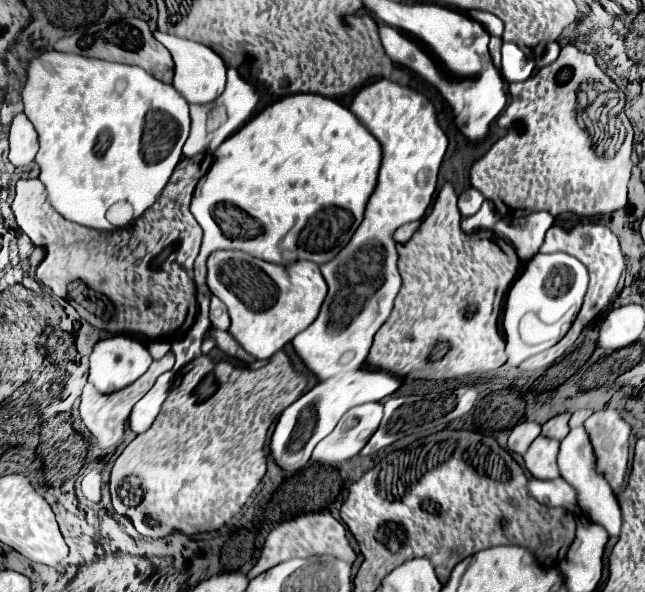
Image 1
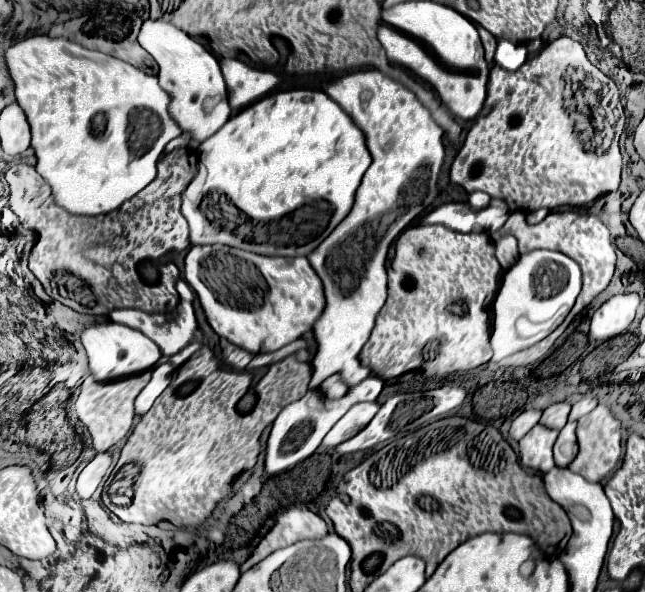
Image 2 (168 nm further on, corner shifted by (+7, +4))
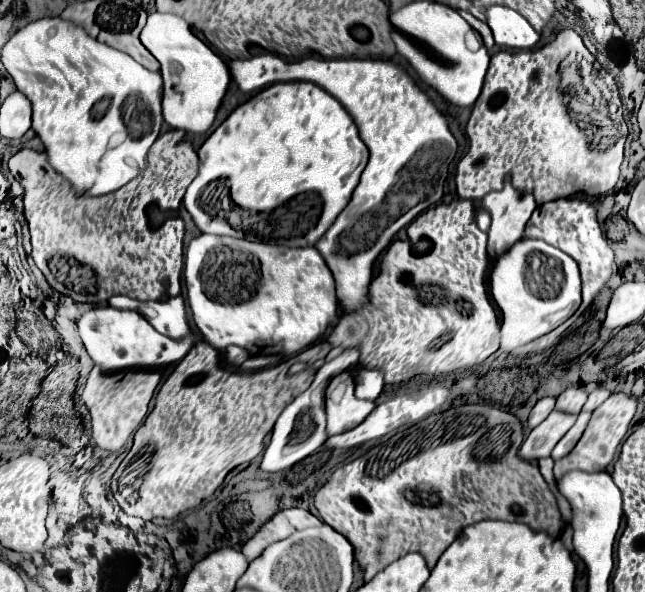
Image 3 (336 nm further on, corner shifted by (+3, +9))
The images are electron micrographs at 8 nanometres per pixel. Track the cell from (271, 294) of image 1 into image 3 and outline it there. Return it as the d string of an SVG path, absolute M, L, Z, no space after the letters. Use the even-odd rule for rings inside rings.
M199 235L185 249L183 275L193 321L201 329L203 339L215 349L239 345L245 347L251 355L283 353L289 357L313 345L329 329L329 325L335 325L339 319L333 275L315 247L295 249L251 243L233 237Z

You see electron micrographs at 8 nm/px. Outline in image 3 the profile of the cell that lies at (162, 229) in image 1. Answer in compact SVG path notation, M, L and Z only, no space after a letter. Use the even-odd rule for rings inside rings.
M169 131L169 133L163 133L159 135L157 143L149 149L149 167L145 169L145 173L141 173L137 179L133 179L133 183L127 183L125 187L121 187L119 191L115 193L109 193L109 195L103 195L103 197L87 197L87 195L77 195L73 189L71 191L65 191L65 193L57 193L57 195L45 195L45 199L37 199L37 203L33 203L33 207L25 207L25 217L29 221L29 229L31 229L31 245L33 245L33 259L35 259L35 265L43 271L47 271L47 263L55 257L55 255L65 255L65 257L73 257L77 259L81 265L91 265L93 273L95 273L95 279L97 279L97 295L95 295L95 303L103 305L107 303L109 297L113 295L127 295L127 297L133 297L133 299L139 299L139 301L157 301L157 299L167 299L167 297L175 297L181 293L181 271L183 271L183 235L185 235L185 227L183 227L183 219L179 215L179 205L181 205L181 199L185 195L185 189L187 185L195 179L197 175L197 167L199 167L199 157L191 145L191 141L185 137L185 131Z

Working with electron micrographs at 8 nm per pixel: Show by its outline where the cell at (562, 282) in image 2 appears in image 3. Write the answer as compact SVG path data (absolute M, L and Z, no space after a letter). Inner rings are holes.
M523 239L517 241L507 253L497 257L491 277L491 295L501 309L503 323L501 323L501 351L509 353L515 347L521 347L553 329L557 329L561 323L565 323L581 305L581 277L579 277L579 265L573 257L559 251L557 247L539 241L539 239ZM531 253L545 253L547 255L547 273L545 275L545 299L533 295L529 289L529 283L525 279L525 271L529 269L529 255Z

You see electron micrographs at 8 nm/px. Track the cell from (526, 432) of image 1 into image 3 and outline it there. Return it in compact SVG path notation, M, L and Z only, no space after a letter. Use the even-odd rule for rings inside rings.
M543 397L543 399L539 399L539 401L535 403L535 407L531 409L531 413L529 413L527 427L529 427L529 429L537 427L537 425L553 411L553 407L555 407L555 399L553 399L553 397Z

